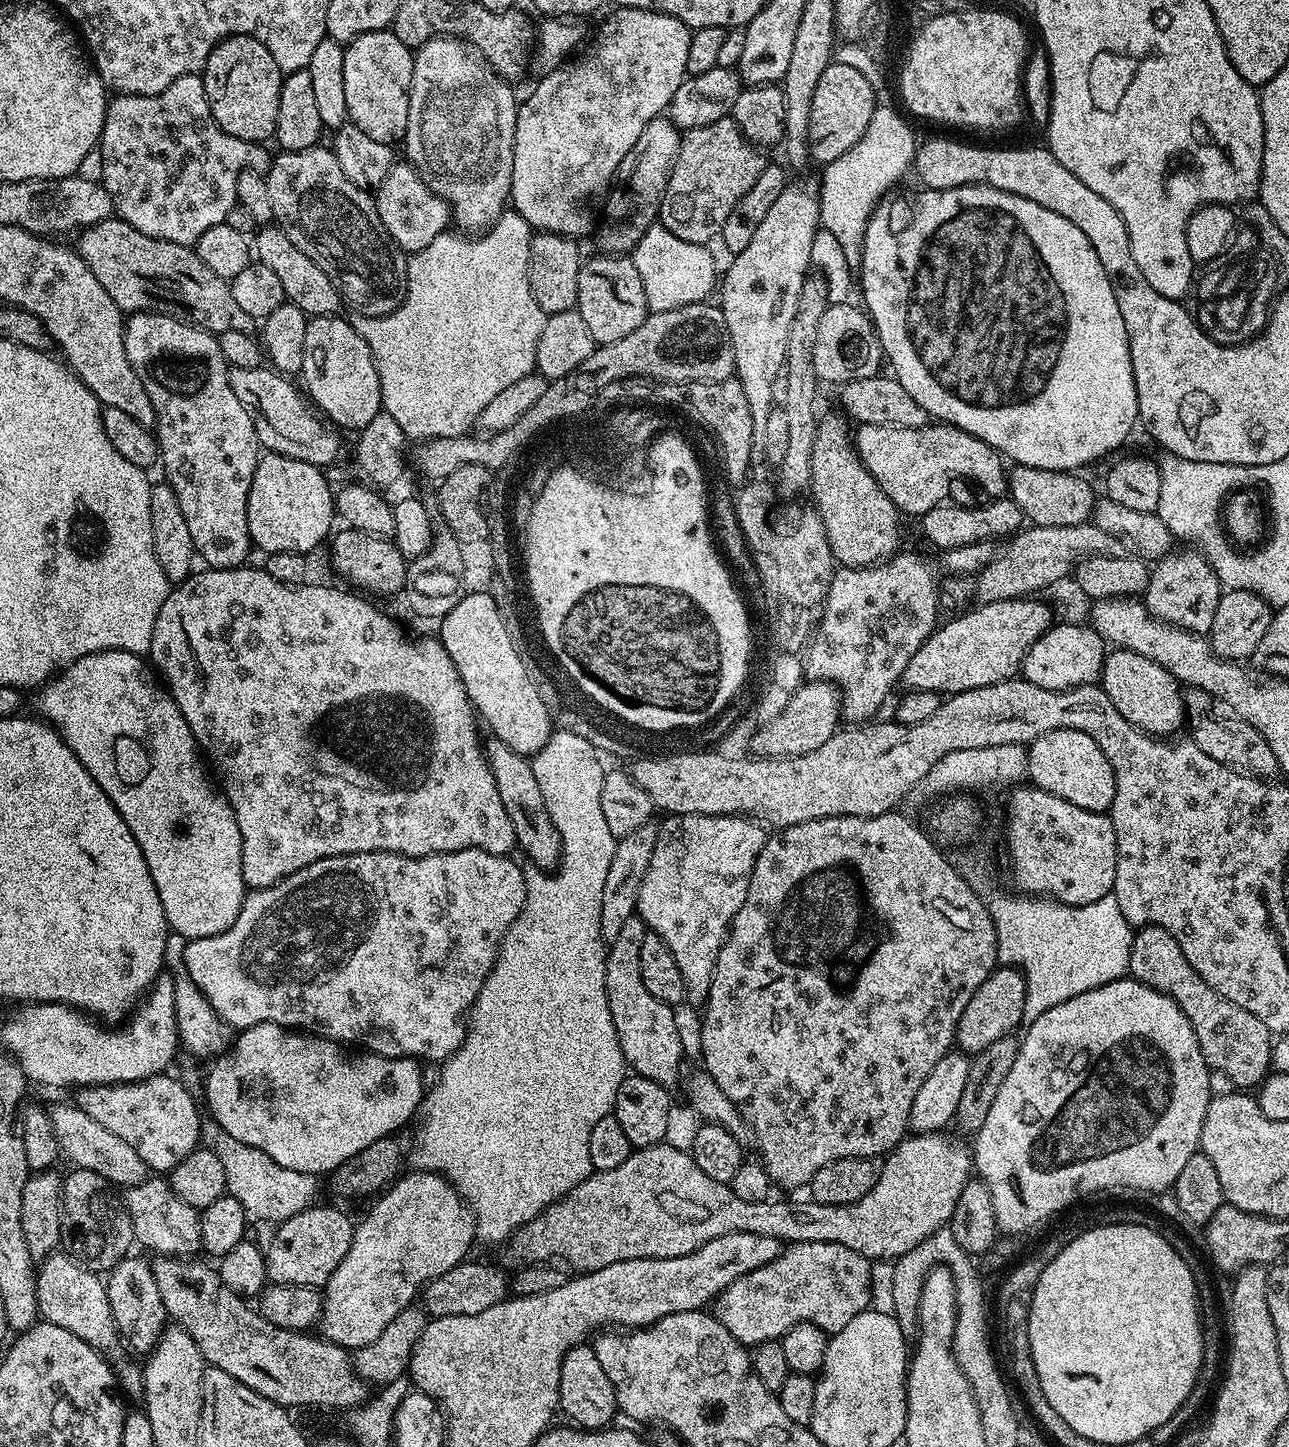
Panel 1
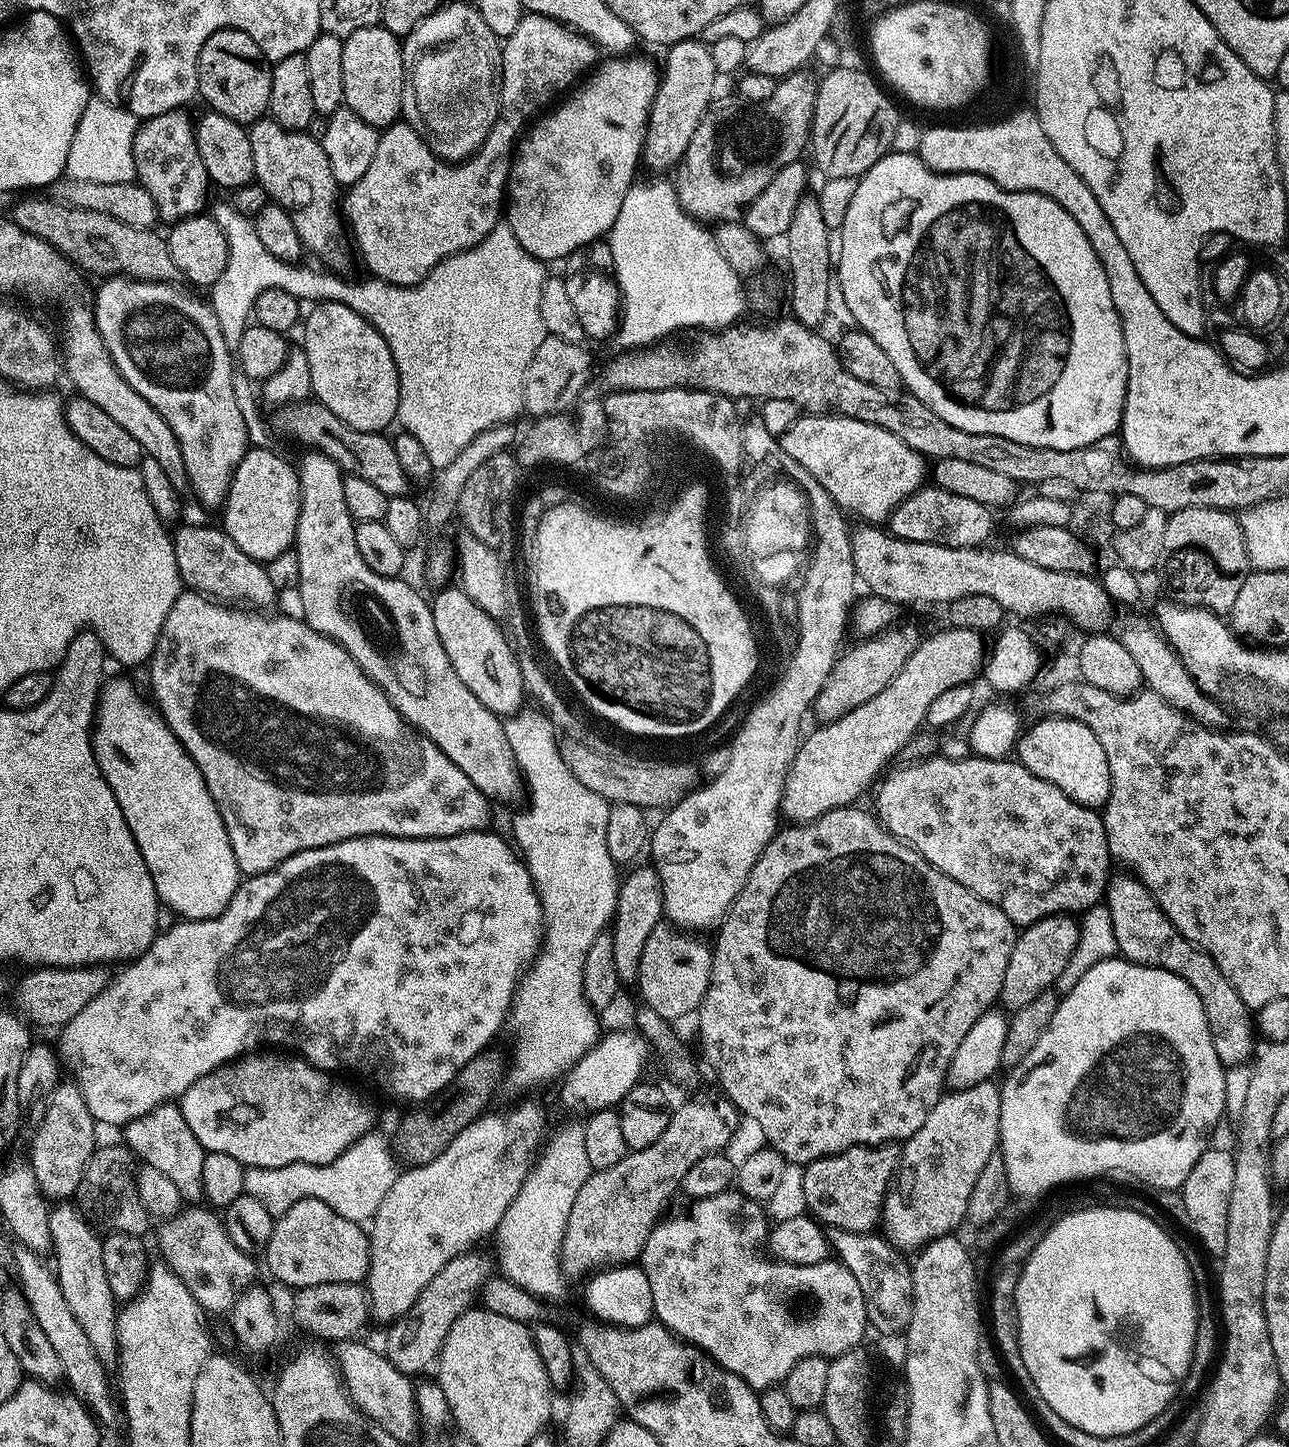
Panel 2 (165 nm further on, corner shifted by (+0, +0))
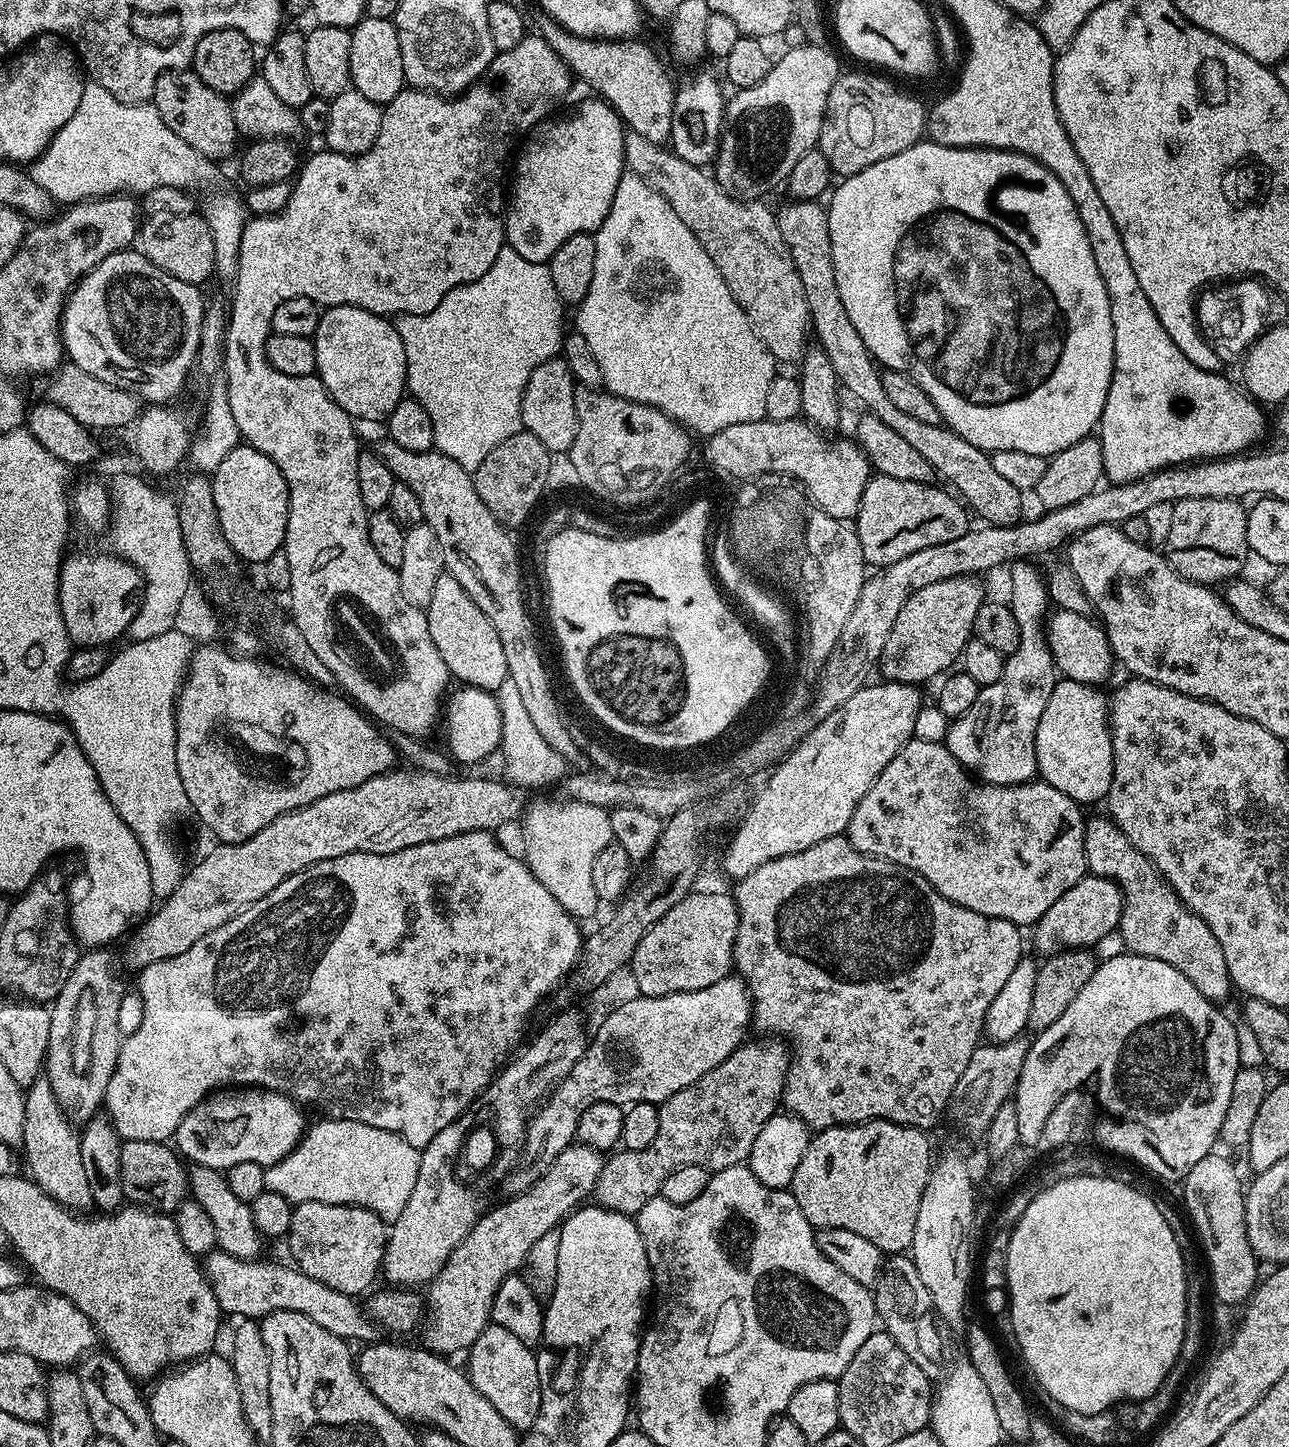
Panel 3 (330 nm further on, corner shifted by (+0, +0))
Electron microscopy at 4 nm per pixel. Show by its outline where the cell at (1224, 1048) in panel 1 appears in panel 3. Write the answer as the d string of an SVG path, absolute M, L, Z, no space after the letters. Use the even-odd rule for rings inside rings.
M1101 814L1093 820L1091 817L1085 823L1084 853L1088 872L1113 880L1124 895L1118 931L1131 955L1154 958L1158 962L1166 962L1166 966L1174 966L1174 970L1186 974L1186 978L1194 982L1198 994L1207 1000L1221 1002L1228 995L1233 995L1226 957L1222 955L1222 946L1218 946L1218 938L1214 938L1210 926L1206 926L1198 914L1191 912L1178 899L1176 891L1164 881L1152 861L1132 845L1130 838L1126 838L1126 834L1122 834L1122 830L1107 815Z

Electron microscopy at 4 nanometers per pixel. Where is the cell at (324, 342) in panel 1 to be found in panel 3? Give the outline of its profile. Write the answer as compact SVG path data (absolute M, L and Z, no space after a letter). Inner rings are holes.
M340 302L321 311L312 345L316 351L315 375L348 416L357 421L384 422L394 406L405 399L406 350L402 350L402 338L398 338L398 330L391 319L356 308L350 302Z

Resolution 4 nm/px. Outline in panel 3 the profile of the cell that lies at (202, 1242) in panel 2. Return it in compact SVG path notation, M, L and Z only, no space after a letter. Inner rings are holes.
M265 1258L254 1260L219 1259L211 1261L213 1264L212 1272L210 1268L210 1276L212 1289L220 1303L221 1313L228 1315L229 1312L230 1315L236 1316L235 1318L263 1318L278 1310L294 1310L298 1314L306 1314L312 1321L318 1322L318 1326L322 1326L322 1330L330 1330L330 1334L334 1334L343 1340L349 1342L355 1342L355 1340L372 1342L377 1339L377 1325L368 1317L367 1311L361 1305L359 1308L356 1305L357 1301L353 1297L334 1290L327 1282L317 1278L315 1275L309 1274L296 1266L287 1268L284 1264L271 1264L270 1261L264 1260Z

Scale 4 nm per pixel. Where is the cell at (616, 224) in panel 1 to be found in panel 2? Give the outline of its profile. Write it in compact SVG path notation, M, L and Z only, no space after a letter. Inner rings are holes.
M689 38L667 49L668 57L658 76L656 97L648 111L648 131L644 134L642 149L645 165L648 163L652 168L671 169L674 161L681 155L682 146L690 142L702 114L714 99L712 87L716 84L718 73L711 47L703 42L705 43L700 38Z

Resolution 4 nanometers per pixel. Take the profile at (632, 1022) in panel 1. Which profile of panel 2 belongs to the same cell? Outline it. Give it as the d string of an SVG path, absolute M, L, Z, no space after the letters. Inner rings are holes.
M645 862L641 868L635 868L631 869L633 872L628 877L620 880L616 915L610 923L614 942L614 966L622 982L635 981L642 962L642 949L646 946L646 938L650 938L650 930L654 930L654 926L658 926L664 916L664 899L660 893L660 879L655 867Z

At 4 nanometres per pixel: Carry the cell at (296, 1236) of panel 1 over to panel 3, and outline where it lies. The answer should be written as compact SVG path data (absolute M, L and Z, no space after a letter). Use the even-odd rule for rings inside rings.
M307 1200L292 1208L286 1239L293 1258L297 1260L293 1261L301 1269L314 1270L315 1275L334 1290L356 1298L359 1292L367 1293L373 1287L371 1284L376 1276L378 1280L384 1263L386 1224L378 1214L365 1208Z

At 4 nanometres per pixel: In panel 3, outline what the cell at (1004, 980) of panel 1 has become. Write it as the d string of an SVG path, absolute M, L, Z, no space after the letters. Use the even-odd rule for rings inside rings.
M1085 874L1078 883L1070 886L1070 890L1066 890L1066 894L1062 894L1062 898L1058 898L1058 902L1054 902L1054 906L1050 906L1050 910L1046 910L1046 914L1042 914L1040 920L1036 921L1036 933L1033 934L1032 940L1044 958L1056 952L1066 952L1069 948L1087 949L1106 938L1106 934L1119 929L1123 905L1124 895L1113 880L1107 880L1105 876Z

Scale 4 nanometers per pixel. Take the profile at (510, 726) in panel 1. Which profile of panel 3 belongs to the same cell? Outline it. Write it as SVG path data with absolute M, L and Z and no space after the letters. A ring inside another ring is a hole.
M442 575L434 585L434 594L430 594L430 602L426 606L430 638L434 638L434 646L438 646L438 654L442 654L442 662L446 662L449 677L460 679L461 685L480 688L483 692L495 693L508 678L506 654L502 651L502 641L494 626L490 626L490 618L478 610L474 598L462 590L462 582L450 575Z

